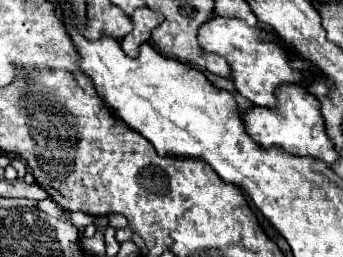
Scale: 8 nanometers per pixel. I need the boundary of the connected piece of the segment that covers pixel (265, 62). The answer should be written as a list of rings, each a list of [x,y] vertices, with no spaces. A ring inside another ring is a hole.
[[[215,16],[213,20],[205,22],[199,28],[199,44],[205,52],[213,52],[217,56],[223,56],[231,66],[231,80],[235,82],[235,88],[241,96],[251,100],[255,106],[275,108],[277,106],[277,88],[283,84],[301,84],[303,74],[297,72],[297,68],[291,66],[291,58],[285,52],[285,48],[277,42],[275,36],[271,36],[263,28],[251,28],[243,20],[237,18],[221,18]]]

